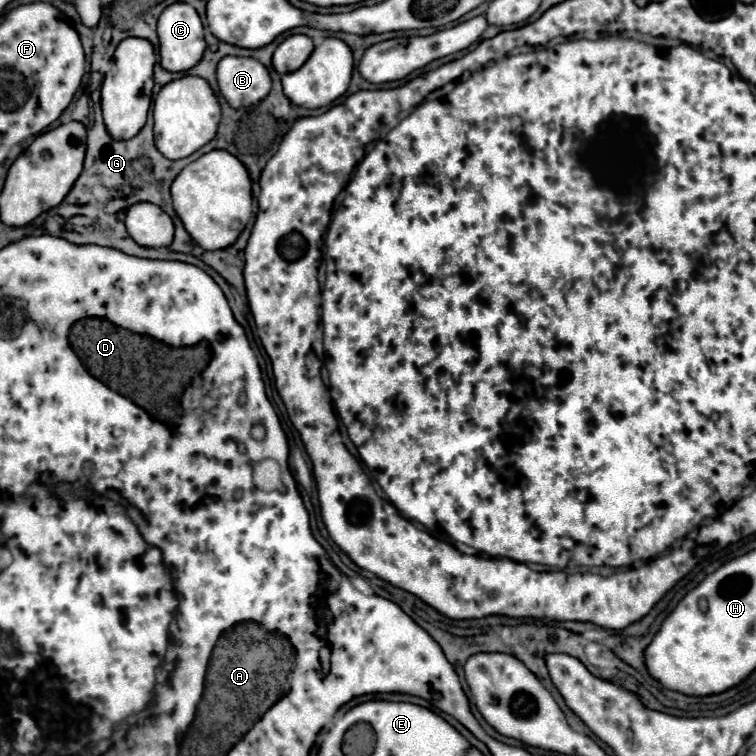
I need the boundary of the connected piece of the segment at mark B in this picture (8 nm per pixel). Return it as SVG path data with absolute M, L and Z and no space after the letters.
M224 57L218 63L218 87L232 107L248 107L270 91L268 69L252 57Z

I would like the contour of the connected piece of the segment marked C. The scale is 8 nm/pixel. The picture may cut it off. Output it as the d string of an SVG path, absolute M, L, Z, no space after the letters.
M174 3L166 7L158 19L158 37L160 37L160 63L168 71L188 71L194 67L206 49L204 25L196 9L188 3Z

